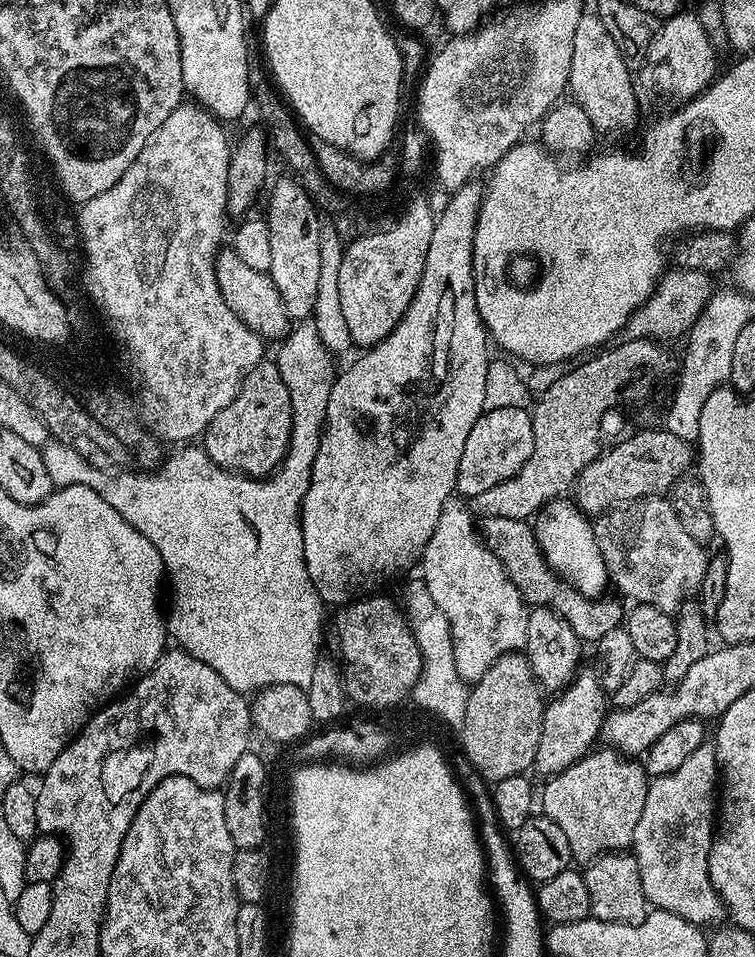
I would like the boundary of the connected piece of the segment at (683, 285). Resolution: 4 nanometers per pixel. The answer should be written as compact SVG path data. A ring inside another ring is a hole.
M679 268L673 271L667 271L661 277L652 296L628 320L626 332L631 339L667 340L672 336L685 335L713 296L713 279L709 273Z

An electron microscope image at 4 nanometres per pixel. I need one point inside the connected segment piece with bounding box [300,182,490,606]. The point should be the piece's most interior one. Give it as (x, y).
(398, 418)

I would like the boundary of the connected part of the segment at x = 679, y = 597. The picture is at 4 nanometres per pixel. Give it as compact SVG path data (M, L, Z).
M648 497L635 505L628 504L606 510L593 523L599 550L609 572L609 581L633 603L657 606L668 615L683 607L686 599L699 593L709 555L707 549L694 541L678 522L671 503L665 497Z

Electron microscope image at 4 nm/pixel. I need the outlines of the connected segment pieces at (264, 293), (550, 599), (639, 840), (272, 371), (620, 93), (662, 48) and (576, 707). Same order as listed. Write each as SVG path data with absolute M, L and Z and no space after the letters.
M230 246L221 247L216 253L214 274L218 278L218 290L226 306L234 310L234 314L243 324L250 326L254 334L258 334L265 342L283 341L290 332L290 321L286 314L286 306L282 306L282 294L278 294L278 286L274 286L271 276L267 272L250 270L242 258Z
M483 518L479 521L478 531L484 538L488 549L502 562L510 582L520 591L525 604L535 607L546 607L566 620L567 625L583 642L598 642L615 628L621 627L626 620L625 605L616 600L587 596L569 584L567 580L544 560L540 551L533 525L528 520L514 518Z
M705 742L694 754L678 765L670 774L655 777L648 785L646 806L642 818L638 818L638 830L634 830L631 851L638 862L638 874L642 874L642 890L649 905L662 912L673 912L697 926L716 926L725 919L726 909L722 898L710 882L710 846L718 827L718 765L715 743Z
M265 358L258 366L254 366L252 373L242 382L234 402L230 402L226 410L218 410L218 414L214 414L210 426L206 426L204 431L202 448L215 464L227 472L267 478L287 456L291 437L290 390L286 390L286 382L282 382L282 374L278 374L276 363Z
M595 14L580 18L574 29L567 91L572 92L574 103L586 110L597 133L609 132L616 136L619 132L632 132L641 127L640 100L636 97L632 72L633 69L622 58L622 50L618 50L614 38L610 38L610 30L602 26L602 18Z
M682 10L677 16L667 17L657 27L656 37L650 42L646 63L643 65L644 84L652 92L665 96L668 100L680 100L676 102L687 102L698 94L702 94L712 84L718 75L716 68L717 45L710 42L706 30L702 30L702 22L695 11Z
M578 671L572 681L551 698L553 700L549 699L544 705L541 734L532 764L534 772L537 772L540 778L557 776L593 751L606 715L606 693L595 671Z

